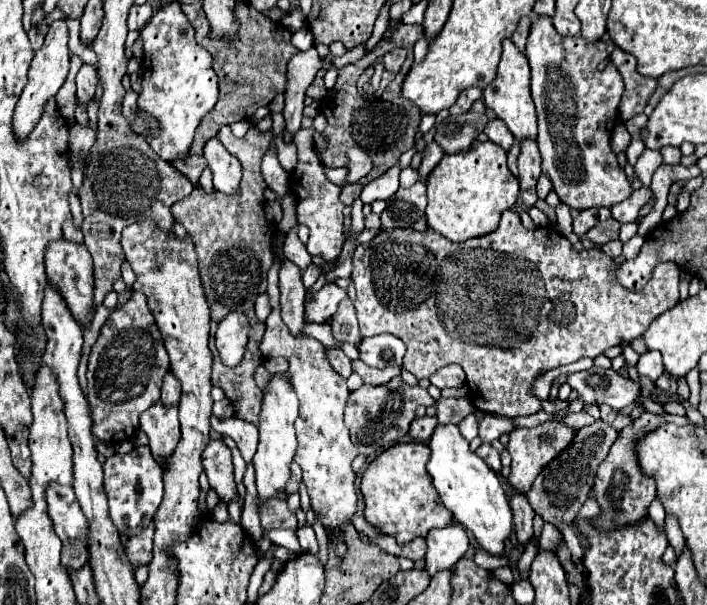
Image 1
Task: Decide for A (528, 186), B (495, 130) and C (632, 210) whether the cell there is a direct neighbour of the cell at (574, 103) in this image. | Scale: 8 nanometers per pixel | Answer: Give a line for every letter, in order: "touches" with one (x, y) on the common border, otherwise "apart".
A: touches (539, 156)
B: apart
C: touches (623, 200)

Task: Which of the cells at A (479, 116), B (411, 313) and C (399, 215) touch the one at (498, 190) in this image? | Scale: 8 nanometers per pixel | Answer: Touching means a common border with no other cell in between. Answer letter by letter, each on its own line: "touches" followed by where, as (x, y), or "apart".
A: touches (462, 150)
B: touches (473, 237)
C: touches (426, 205)

